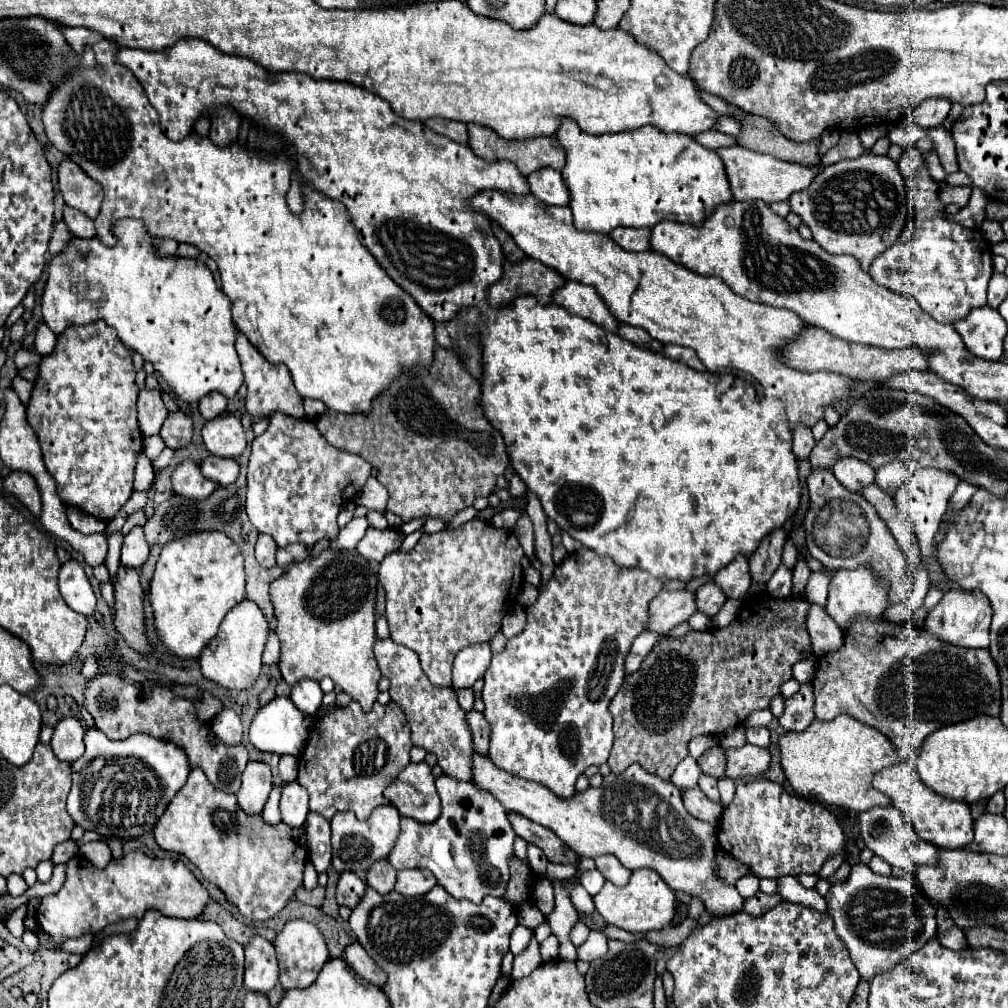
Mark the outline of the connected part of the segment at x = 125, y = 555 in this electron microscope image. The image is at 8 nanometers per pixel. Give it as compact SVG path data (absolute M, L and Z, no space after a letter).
M135 526L135 528L131 528L131 532L123 540L121 564L131 566L131 568L139 568L147 560L147 556L149 556L149 544L145 542L143 528Z

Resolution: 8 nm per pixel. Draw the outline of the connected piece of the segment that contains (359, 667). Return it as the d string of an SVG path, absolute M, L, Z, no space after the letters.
M335 548L325 550L317 558L307 558L295 562L289 570L271 582L269 596L275 608L275 634L281 642L279 670L287 684L297 684L301 680L323 680L331 678L337 686L343 688L363 710L369 710L377 700L377 682L381 672L373 656L375 642L375 590L377 590L377 572L367 566L367 560L355 552L339 552Z

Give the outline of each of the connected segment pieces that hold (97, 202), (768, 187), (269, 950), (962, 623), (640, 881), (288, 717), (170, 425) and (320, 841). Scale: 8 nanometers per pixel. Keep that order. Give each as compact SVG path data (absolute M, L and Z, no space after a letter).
M65 158L59 164L59 190L65 198L65 204L85 212L89 218L97 218L103 202L103 188L99 182L89 178L81 166Z
M743 146L721 148L717 152L719 152L719 158L725 164L727 180L729 180L735 202L763 200L763 202L771 204L771 202L777 202L777 200L787 200L793 192L805 190L811 184L811 180L815 178L815 174L819 172L815 168L799 166L799 164L793 164L793 162L783 162L783 160L777 160L769 154L759 154L759 152L743 148Z
M261 936L251 938L245 946L245 990L269 994L277 984L279 968L275 948Z
M953 584L953 590L941 598L941 602L927 614L925 630L943 642L959 648L989 648L989 624L991 606L981 592L967 592Z
M639 868L633 872L627 886L617 888L611 882L605 882L603 890L593 898L597 912L603 916L603 920L611 926L629 930L629 932L651 932L661 930L667 926L675 914L675 894L673 890L661 880L661 876L655 870Z
M275 698L255 714L251 722L251 730L249 730L249 740L257 750L299 756L301 750L305 748L311 726L313 726L313 718L297 710L289 698Z
M173 412L167 416L163 428L161 428L161 438L167 448L185 448L191 442L193 434L193 422L189 416L183 412Z
M309 814L305 822L309 860L313 862L317 874L327 872L331 868L331 830L329 822L319 814Z

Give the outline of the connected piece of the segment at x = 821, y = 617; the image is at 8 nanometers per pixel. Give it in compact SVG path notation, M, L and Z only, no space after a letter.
M813 604L807 614L807 628L815 656L821 658L821 654L829 654L843 646L843 632L833 622L833 618L829 618L829 614L817 604Z

